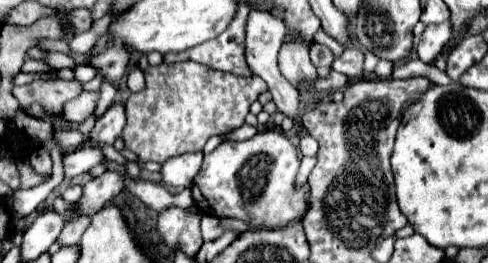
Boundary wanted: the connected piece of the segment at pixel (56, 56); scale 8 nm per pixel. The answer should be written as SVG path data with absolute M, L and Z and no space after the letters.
M58 52L48 53L44 62L49 66L57 69L64 68L64 67L73 68L76 65L75 61L71 57Z

